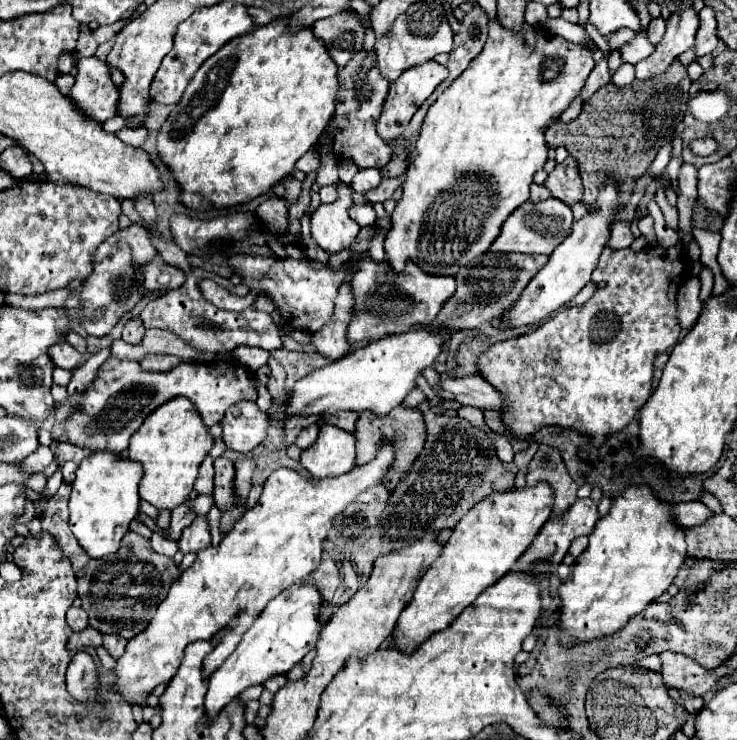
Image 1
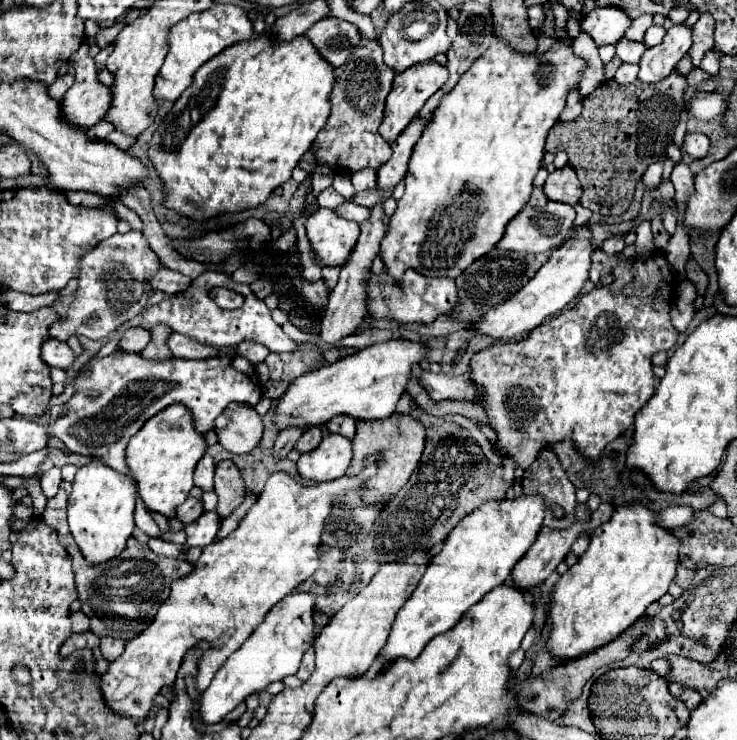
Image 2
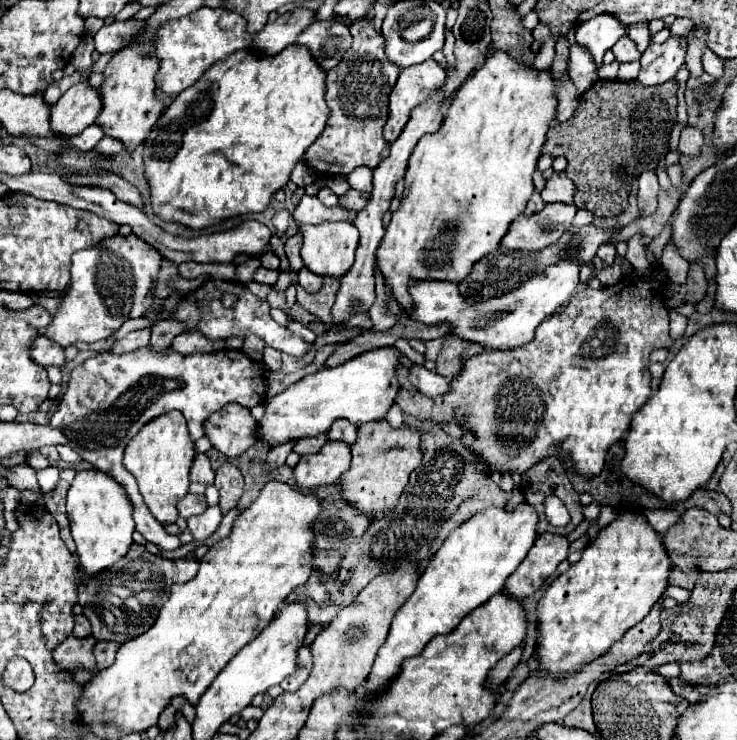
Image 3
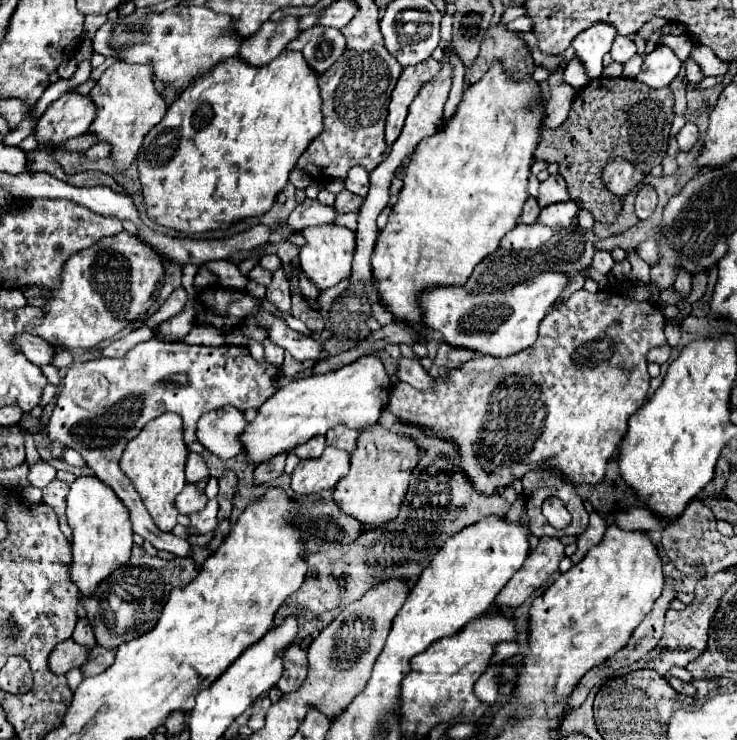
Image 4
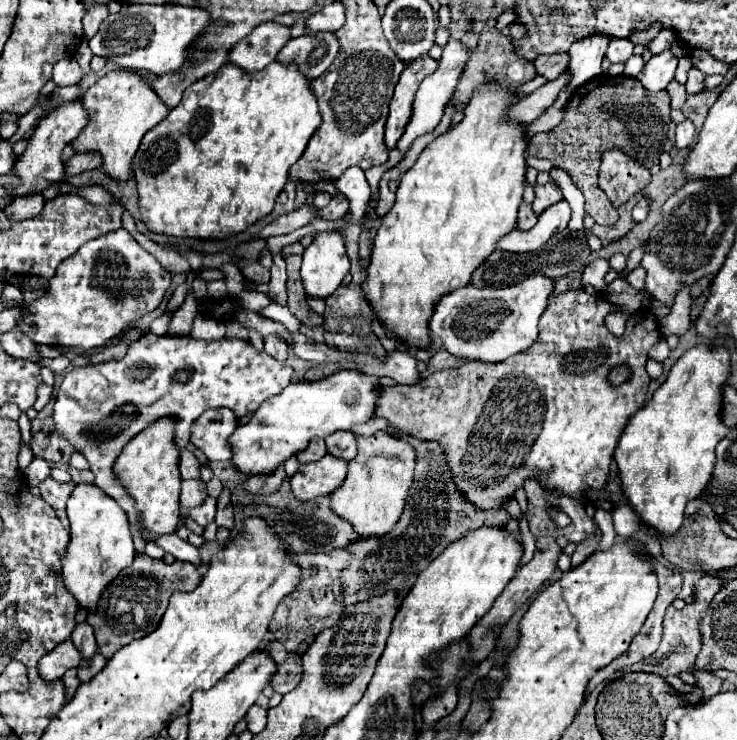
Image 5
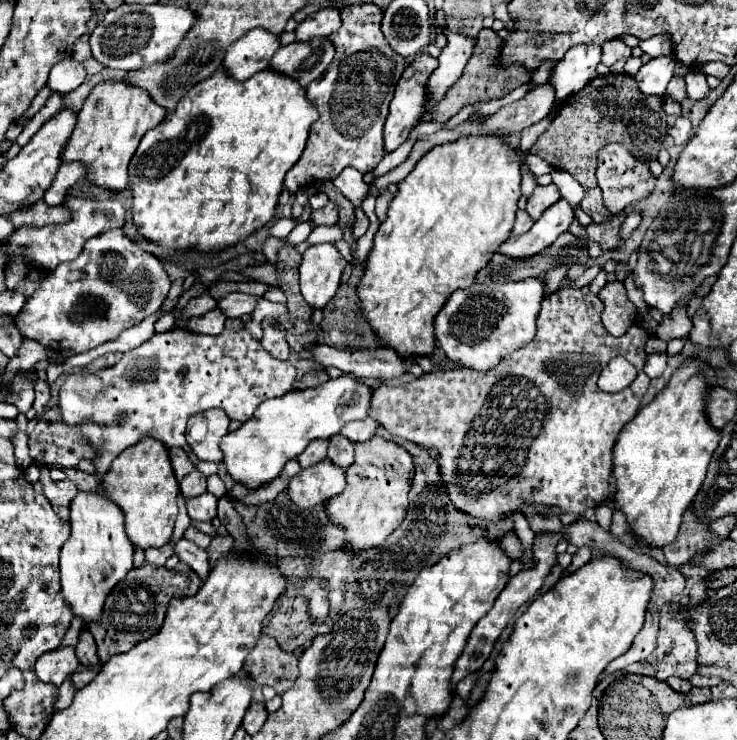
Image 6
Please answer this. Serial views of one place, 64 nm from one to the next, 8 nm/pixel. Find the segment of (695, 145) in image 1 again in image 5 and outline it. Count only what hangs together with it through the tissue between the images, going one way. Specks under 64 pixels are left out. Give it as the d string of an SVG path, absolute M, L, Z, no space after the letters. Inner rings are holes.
M684 120L682 124L676 126L676 148L692 146L694 138L696 138L696 128L690 120Z

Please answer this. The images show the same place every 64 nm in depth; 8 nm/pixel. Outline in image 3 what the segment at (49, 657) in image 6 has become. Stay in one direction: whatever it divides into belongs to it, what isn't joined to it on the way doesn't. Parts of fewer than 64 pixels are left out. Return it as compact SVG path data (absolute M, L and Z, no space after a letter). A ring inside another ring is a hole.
M68 636L56 650L54 650L54 660L58 666L70 670L76 666L82 666L86 670L94 670L96 660L94 660L94 646L96 646L96 638L94 636L86 636L86 638L76 638L76 636Z

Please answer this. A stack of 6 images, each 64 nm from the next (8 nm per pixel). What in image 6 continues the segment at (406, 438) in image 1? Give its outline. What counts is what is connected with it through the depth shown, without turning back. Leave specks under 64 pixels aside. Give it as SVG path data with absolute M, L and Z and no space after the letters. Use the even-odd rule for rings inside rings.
M380 436L356 442L354 450L356 460L346 470L346 488L326 502L326 510L334 524L346 528L346 548L356 552L382 546L390 532L404 520L408 490L414 478L414 458L402 444Z

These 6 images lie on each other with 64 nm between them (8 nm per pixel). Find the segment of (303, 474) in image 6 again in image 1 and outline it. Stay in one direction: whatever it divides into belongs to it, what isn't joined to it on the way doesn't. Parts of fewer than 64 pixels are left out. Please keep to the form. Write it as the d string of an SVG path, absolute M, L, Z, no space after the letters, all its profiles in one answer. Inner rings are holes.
M320 426L316 444L302 450L300 464L314 476L338 476L356 466L356 436L338 426Z

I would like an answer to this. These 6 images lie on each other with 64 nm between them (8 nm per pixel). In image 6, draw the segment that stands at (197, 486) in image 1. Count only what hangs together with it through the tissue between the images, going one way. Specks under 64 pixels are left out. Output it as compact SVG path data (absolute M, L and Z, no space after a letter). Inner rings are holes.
M170 448L170 458L172 458L172 468L176 468L176 478L180 482L194 468L194 464L182 448Z

